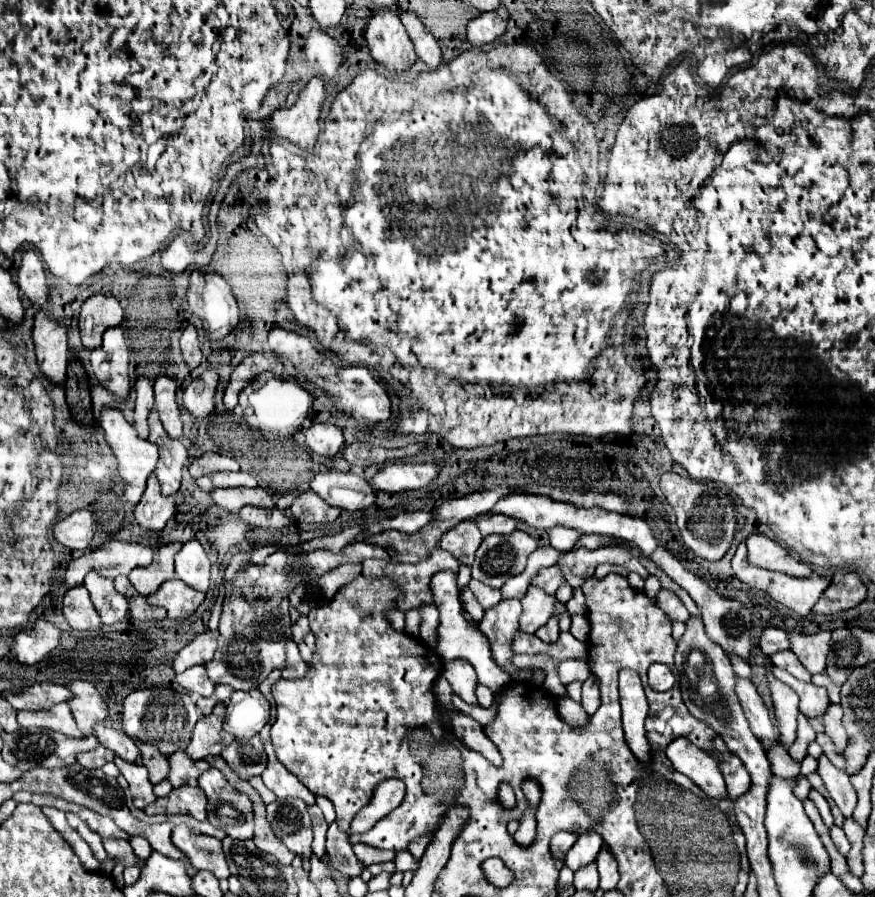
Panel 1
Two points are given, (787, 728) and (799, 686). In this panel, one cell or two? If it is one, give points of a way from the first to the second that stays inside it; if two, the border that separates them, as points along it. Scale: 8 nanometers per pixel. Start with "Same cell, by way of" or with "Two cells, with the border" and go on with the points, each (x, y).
Two cells, with the border (769, 671), (772, 673), (772, 676), (776, 677), (776, 680), (782, 681), (797, 692), (797, 695), (800, 697), (800, 714)

